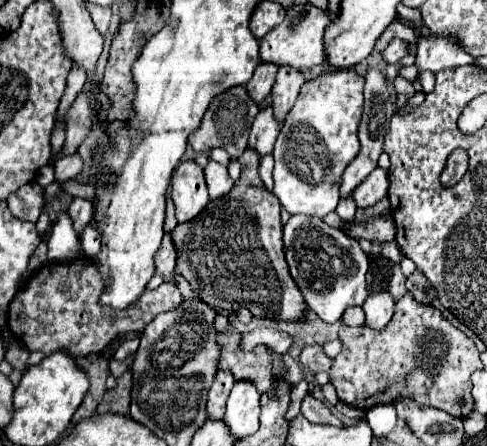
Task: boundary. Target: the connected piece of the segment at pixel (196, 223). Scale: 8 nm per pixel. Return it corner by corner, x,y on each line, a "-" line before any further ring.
252,149
242,153
240,163
242,173
232,191
222,199
212,199
198,217
176,225
172,231
178,253
176,273
190,283
204,303
216,309
236,311
242,305
256,317
300,321
306,301
298,293
284,259
280,201
266,191
258,175
260,157

